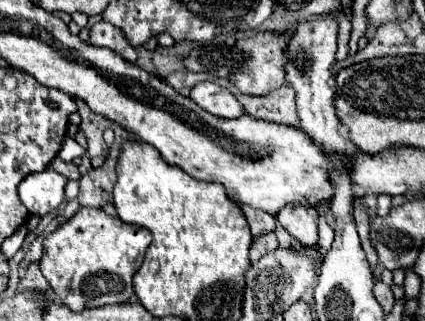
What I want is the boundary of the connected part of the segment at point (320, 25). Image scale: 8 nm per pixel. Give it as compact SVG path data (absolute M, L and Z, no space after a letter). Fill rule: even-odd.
M316 17L308 21L300 21L298 27L294 29L294 37L288 47L288 63L286 63L286 75L288 75L288 85L296 91L296 105L298 105L298 115L300 115L300 129L306 131L320 147L326 151L356 151L354 147L344 147L350 145L348 139L338 135L338 117L336 117L336 107L332 103L334 99L334 87L330 87L330 69L334 63L336 55L336 39L338 39L338 23L330 17Z

